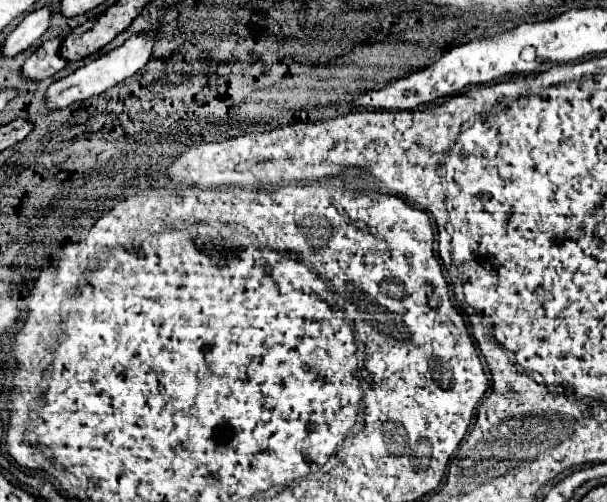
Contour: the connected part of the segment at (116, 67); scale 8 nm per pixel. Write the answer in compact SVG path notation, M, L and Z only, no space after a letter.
M148 33L132 35L122 47L118 47L118 49L114 49L114 51L102 55L102 57L96 57L88 65L78 67L72 75L68 75L68 77L64 77L60 81L54 81L46 91L46 109L48 111L64 109L64 107L68 107L72 103L86 101L86 99L90 99L94 95L100 95L104 91L108 91L110 87L122 83L124 79L138 73L150 61L150 49L152 49L152 35L148 35Z

